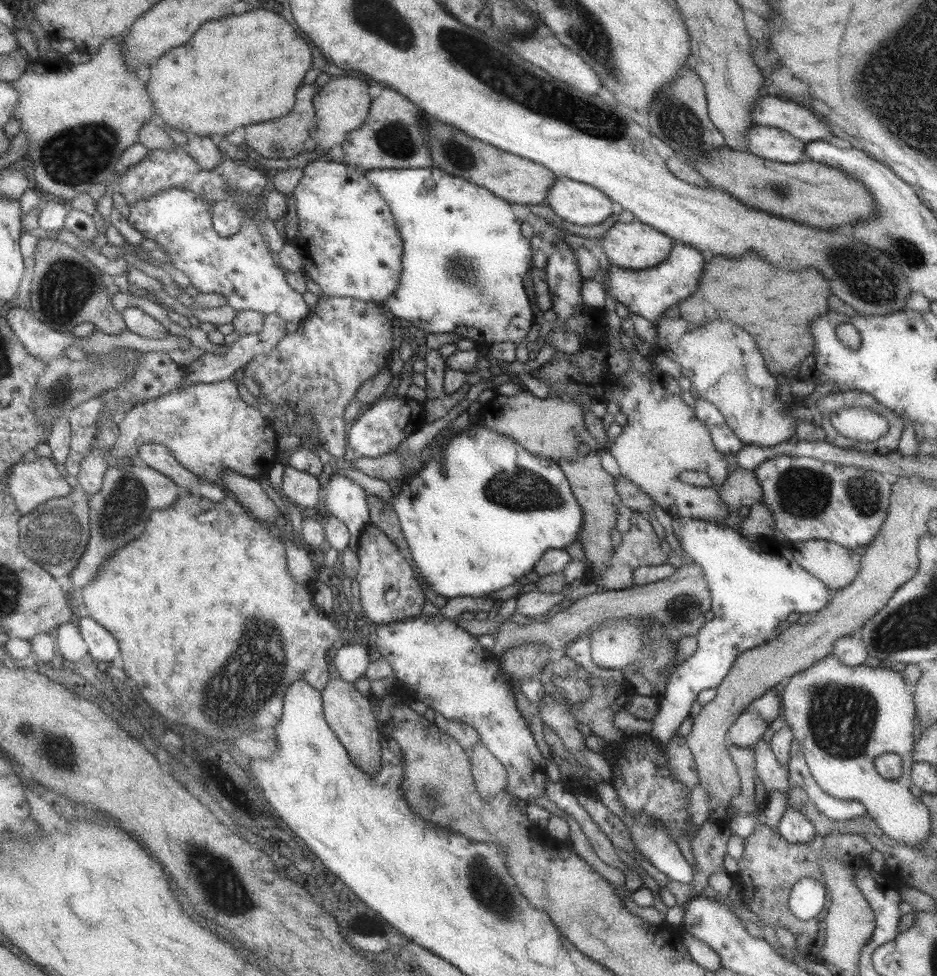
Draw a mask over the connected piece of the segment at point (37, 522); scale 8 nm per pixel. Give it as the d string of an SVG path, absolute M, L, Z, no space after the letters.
M73 484L73 492L69 492L67 496L59 496L59 498L51 498L43 504L37 504L36 508L27 514L20 515L18 524L19 548L23 554L34 563L43 568L54 579L62 576L68 576L71 570L75 568L79 556L85 550L87 544L87 536L89 536L89 515L87 516L87 494Z

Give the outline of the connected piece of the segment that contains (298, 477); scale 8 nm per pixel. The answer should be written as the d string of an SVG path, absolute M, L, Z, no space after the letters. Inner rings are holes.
M285 464L279 493L298 508L314 508L319 494L317 477Z

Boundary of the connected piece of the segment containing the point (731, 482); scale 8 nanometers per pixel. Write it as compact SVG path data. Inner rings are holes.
M731 467L727 478L719 486L719 499L727 505L727 514L740 506L751 507L761 501L763 491L753 471Z

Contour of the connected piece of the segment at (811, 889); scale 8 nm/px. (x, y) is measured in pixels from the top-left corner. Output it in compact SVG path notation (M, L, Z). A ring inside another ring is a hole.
M809 876L795 883L788 896L788 908L799 921L810 920L823 906L825 886Z

